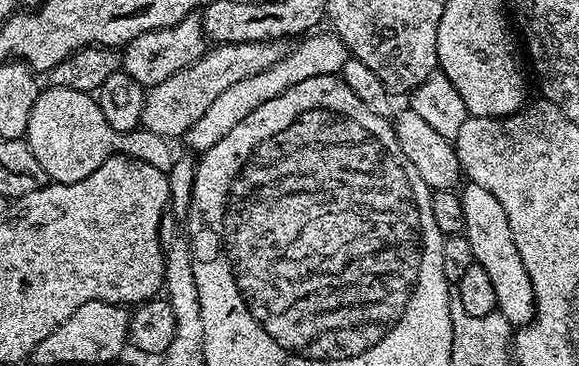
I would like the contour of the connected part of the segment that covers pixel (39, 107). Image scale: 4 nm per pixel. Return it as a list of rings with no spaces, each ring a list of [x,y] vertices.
[[[48,86],[40,90],[29,115],[25,138],[48,178],[57,183],[72,184],[84,180],[116,153],[140,160],[167,174],[175,160],[166,136],[142,127],[120,133],[105,119],[98,100],[91,93],[67,87]]]

